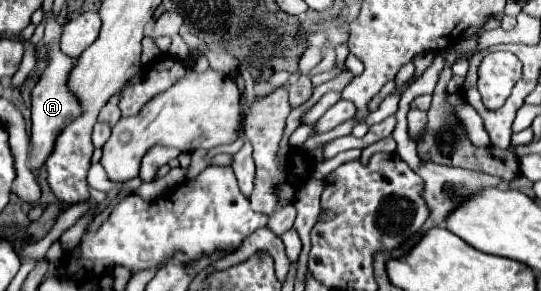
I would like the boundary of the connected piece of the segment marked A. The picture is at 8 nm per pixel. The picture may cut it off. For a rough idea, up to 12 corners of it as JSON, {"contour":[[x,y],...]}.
{"contour":[[48,16],[48,66],[32,88],[36,172],[54,140],[82,112],[68,88],[74,58],[62,54],[62,26]]}

